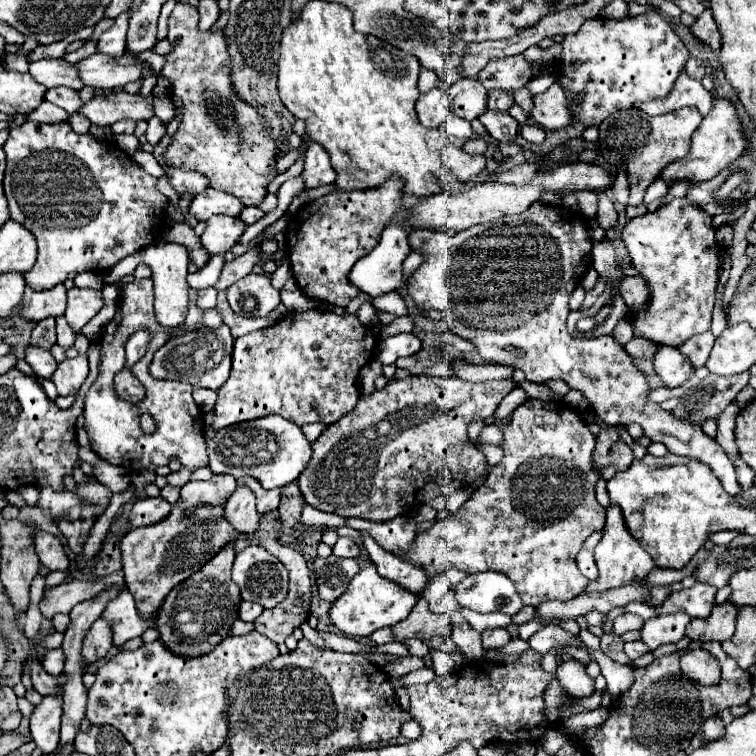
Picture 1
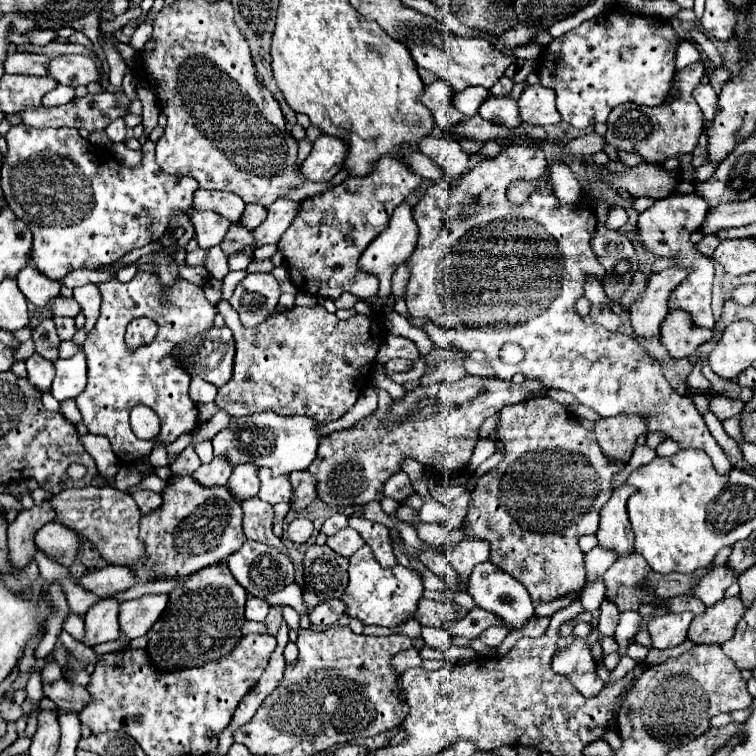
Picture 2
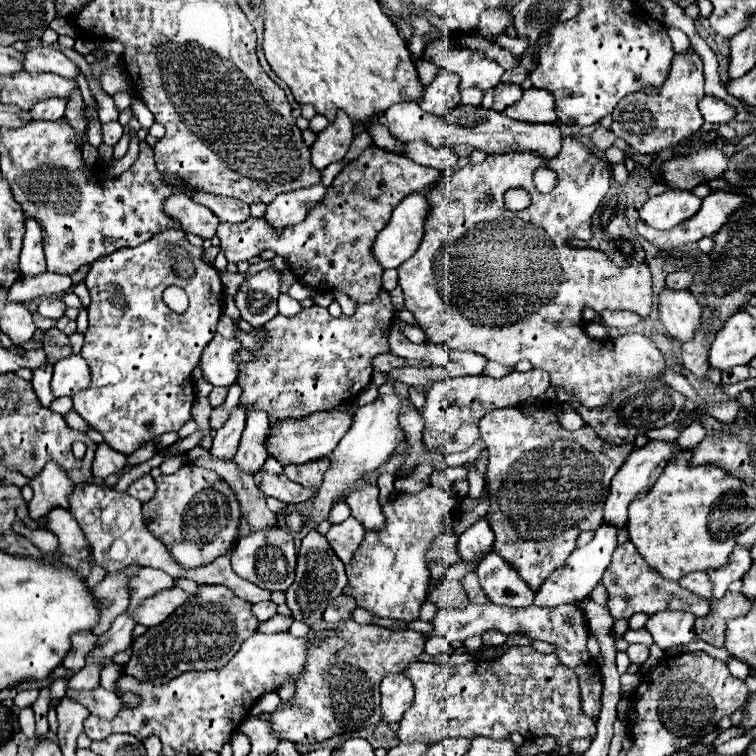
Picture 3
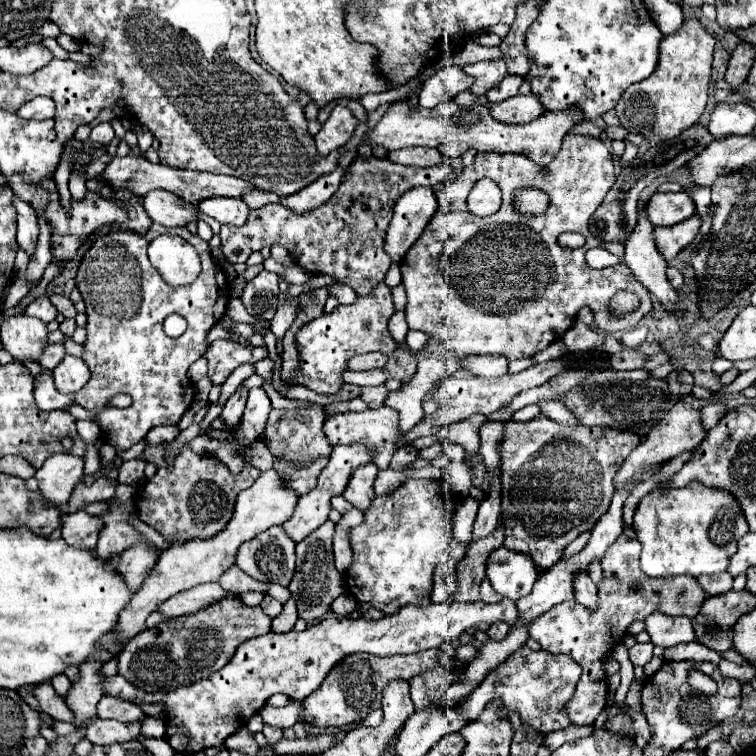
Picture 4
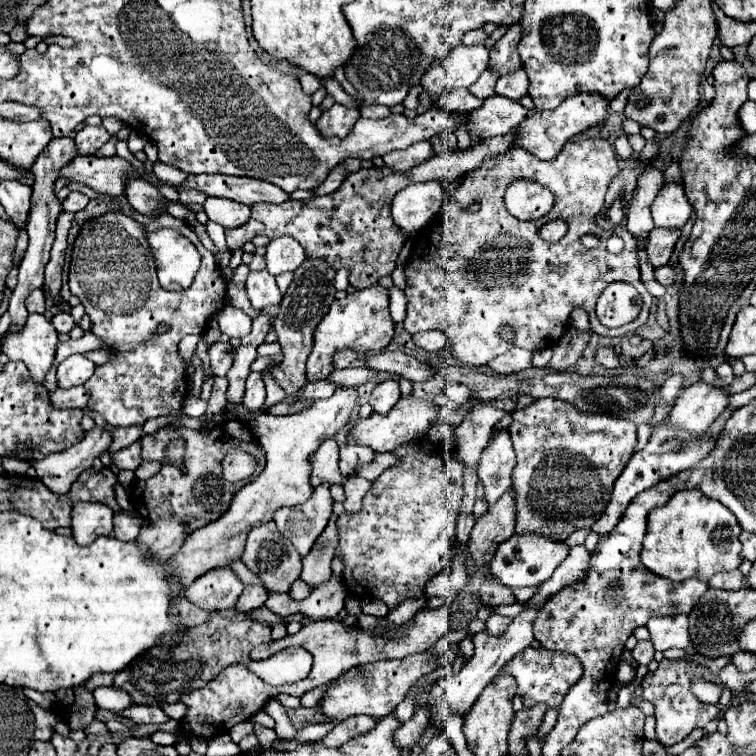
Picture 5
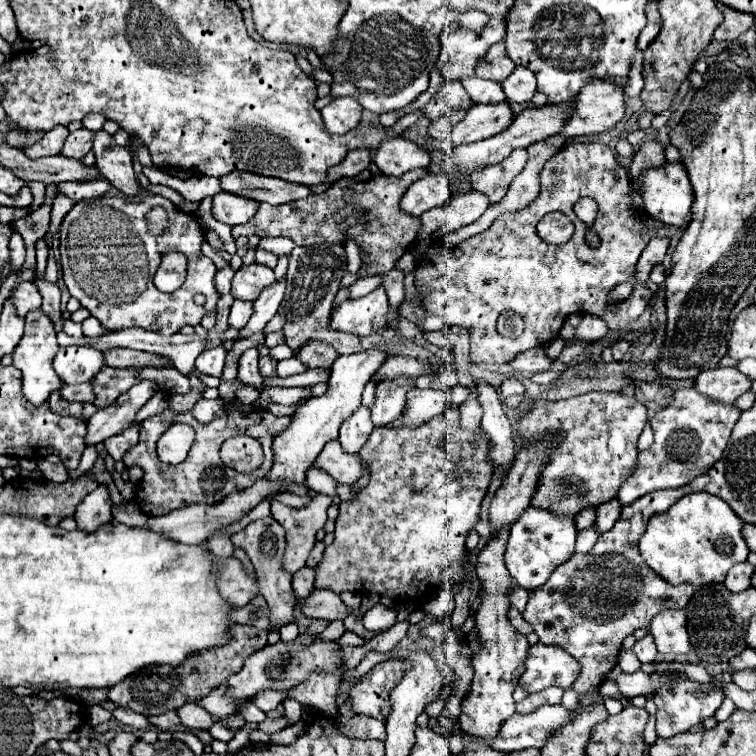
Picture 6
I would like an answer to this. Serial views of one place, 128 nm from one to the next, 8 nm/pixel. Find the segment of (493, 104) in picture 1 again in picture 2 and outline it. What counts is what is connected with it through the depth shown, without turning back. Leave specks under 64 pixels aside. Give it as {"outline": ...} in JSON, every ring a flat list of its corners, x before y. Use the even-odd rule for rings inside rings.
{"outline":[[500,78,492,88,490,88,490,94,494,96,494,98,504,98,504,96,508,96,510,94,510,90,512,90,512,86,514,86,514,82,510,80,510,78]]}

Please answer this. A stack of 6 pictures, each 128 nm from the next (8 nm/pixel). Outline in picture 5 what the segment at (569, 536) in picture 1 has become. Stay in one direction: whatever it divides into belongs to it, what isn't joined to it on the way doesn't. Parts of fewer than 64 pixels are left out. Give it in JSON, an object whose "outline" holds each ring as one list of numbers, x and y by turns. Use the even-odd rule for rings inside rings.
{"outline":[[540,398,532,406,512,412,512,418,508,430,518,458,512,472,512,490,518,496,514,532,536,532,550,540,566,540,578,528,590,528,594,524,592,512,604,512,616,478,634,454,636,424,606,414,584,414,572,404,556,398]]}

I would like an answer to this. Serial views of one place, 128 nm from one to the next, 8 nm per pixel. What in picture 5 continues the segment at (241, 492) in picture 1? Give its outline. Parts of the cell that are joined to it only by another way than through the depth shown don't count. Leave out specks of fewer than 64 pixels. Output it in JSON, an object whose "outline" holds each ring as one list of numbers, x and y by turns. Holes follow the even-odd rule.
{"outline":[[252,372,246,380,246,394,244,394,242,404,250,412,258,412,258,410,262,410,264,400,266,400,266,390,264,390,264,382,262,382,262,374]]}

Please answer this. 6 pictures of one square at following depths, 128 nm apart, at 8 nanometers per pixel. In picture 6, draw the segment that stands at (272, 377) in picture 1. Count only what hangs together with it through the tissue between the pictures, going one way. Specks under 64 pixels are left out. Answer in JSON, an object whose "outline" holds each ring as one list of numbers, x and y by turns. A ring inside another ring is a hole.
{"outline":[[376,288,368,296,342,302,330,314,330,324,338,332,350,332,356,336,378,334,388,328,388,296,384,288],[294,356,280,361,277,364,276,373,280,378,286,378,286,376,300,374,306,372,306,370,308,370,308,366,304,366,304,364]]}

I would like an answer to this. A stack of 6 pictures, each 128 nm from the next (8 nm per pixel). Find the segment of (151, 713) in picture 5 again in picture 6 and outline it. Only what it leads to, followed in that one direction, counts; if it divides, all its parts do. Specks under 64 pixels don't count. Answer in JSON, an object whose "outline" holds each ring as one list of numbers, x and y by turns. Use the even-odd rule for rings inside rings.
{"outline":[[164,712,160,716,148,716,148,722,160,730,174,730,180,726,180,718,176,712]]}

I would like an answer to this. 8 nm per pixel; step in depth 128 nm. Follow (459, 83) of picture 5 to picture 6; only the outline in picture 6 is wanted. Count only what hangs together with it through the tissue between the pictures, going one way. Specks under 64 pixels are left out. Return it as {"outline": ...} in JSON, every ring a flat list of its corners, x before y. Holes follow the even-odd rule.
{"outline":[[490,18,488,26,480,32,476,30,454,30,442,36,442,50,436,66,444,80,462,80,466,76,476,76,476,64,480,64,484,52,506,34,504,18]]}

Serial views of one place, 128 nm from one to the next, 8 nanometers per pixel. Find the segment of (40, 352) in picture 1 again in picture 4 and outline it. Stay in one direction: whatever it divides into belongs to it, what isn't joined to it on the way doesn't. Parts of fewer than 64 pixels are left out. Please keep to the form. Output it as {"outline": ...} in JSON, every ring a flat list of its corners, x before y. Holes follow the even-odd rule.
{"outline":[[44,370,40,376,36,376,34,396,40,410,62,410,74,402,74,394,60,394,54,388,50,370]]}

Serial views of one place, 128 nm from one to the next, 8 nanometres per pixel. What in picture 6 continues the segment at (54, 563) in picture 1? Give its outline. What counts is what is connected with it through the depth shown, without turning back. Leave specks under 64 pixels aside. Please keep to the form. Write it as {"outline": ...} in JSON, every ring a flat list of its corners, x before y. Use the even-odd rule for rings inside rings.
{"outline":[[98,486,92,494,88,494,78,506,74,520,78,524,78,530,82,532,94,532,102,524,112,522,112,500,106,490,106,486]]}

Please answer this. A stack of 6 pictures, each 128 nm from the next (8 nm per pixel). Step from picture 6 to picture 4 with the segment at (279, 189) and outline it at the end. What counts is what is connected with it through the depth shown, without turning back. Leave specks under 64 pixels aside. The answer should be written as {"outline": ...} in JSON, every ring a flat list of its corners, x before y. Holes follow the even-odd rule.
{"outline":[[124,156,124,158,114,158,112,164,106,166,106,170,102,172,102,178,114,186,114,188,128,188,130,192,136,192,136,194,148,194,152,190,168,190,168,192,174,192,178,196,182,196,186,202,200,202,200,200,206,200,206,198,216,198,216,196,232,196,232,198,242,198,246,192,252,192,256,188,252,188,250,184,246,184,244,180,238,180,234,176,224,176,224,174,208,174,208,172,192,172,192,170,182,170,182,168,168,168,164,164,152,164,148,162,144,156]]}

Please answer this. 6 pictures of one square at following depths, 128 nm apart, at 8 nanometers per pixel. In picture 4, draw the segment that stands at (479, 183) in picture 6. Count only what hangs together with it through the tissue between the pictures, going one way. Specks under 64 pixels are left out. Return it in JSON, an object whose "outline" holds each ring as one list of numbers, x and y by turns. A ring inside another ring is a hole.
{"outline":[[566,134,560,152,558,152,556,158,548,164,548,174,546,174,546,176,540,174,540,172,538,172,538,166,532,164,532,160,526,158,526,156,522,156,522,154,478,152,478,154,476,154,476,160,474,160,470,166,466,166,466,168,462,170,462,174,460,174,456,180,452,180,450,184,444,184,444,186,438,190,438,194,436,194,436,198,438,198,438,210,436,210,436,214,432,216,432,220,430,220,430,224,426,226,424,234,416,240,416,244,408,250,408,254,404,256,404,260,402,260,402,264,400,264,400,270,402,270,402,284,404,284,406,294,408,294,408,304,406,304,406,320,408,320,408,326,410,326,410,330,420,330,420,332,424,332,424,334,430,336,428,344,426,344,420,352,416,352,416,360,418,360,418,368,420,368,420,370,416,370,414,378,412,378,408,384,404,384,400,390,390,392,390,394,388,394,388,400,384,402,384,406,388,406,388,408,392,408,392,410,398,412,398,416,400,416,400,430,402,430,404,434,406,434,408,430,412,430,412,428,424,418,424,410,422,410,422,398,424,398,424,394,430,392,430,390,434,388,434,384,438,384,438,382,442,380,444,374,456,372,456,370,458,370,458,360,460,360,462,356,468,356,468,354,500,354,500,356,506,356,508,360,518,360,518,358,534,356,534,354,546,350,554,340,560,340,560,338,564,336,564,332,574,324,578,310,580,310,582,306,588,306,588,302,598,302,598,294,616,294,616,292,620,292,620,290,632,290,640,300,652,300,652,298,650,298,650,292,648,292,638,280,634,280,632,270,630,270,628,264,624,262,624,252,622,252,624,246,622,246,622,244,596,242,596,240,590,236,590,232,588,232,588,218,590,218,590,214,594,214,596,208,602,204,602,200,604,200,604,196,608,194,608,190,612,188,614,180,616,180,616,178,614,178,614,160,612,160,610,150,602,144,602,140,592,138,592,136,574,136,574,134],[480,178,492,178,492,180,500,186,500,190,502,190,502,200,504,200,502,206,500,206,500,210,498,210,496,214,492,214,492,216,486,216,486,218,474,216,474,214,468,210,468,204,466,204,468,192,474,188,474,184,476,184],[518,188,538,188,538,190,546,192,546,196,548,196,548,200,550,200,546,212,542,212,540,216,536,216,536,214,528,216,528,214,518,212,518,210,512,206,512,192,518,190],[562,232,580,232,580,234,586,238,586,246,582,246,582,248,578,248,578,250,560,248,558,242,556,242,556,236,562,234],[594,244,596,244,596,246,602,246,604,250,608,250,608,252,612,252,612,254,616,254,616,256,620,258,620,262,614,264,612,267,608,266,604,270,588,268,588,264,586,264,586,260,584,260,584,254,586,254,588,248,592,248]]}

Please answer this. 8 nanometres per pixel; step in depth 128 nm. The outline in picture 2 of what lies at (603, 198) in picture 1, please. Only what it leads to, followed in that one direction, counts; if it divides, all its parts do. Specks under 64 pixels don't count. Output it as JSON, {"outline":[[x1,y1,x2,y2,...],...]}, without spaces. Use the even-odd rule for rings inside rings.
{"outline":[[612,204,612,210,608,208,606,226,612,228,612,230,618,230,618,228,622,228,626,222,628,222,628,214,626,214,626,210,624,210,622,206,618,206,618,204]]}

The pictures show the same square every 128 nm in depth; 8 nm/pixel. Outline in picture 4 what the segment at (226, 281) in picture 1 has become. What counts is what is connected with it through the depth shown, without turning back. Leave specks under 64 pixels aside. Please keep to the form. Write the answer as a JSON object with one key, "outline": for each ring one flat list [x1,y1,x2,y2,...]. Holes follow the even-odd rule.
{"outline":[[336,168,334,172,330,172,326,176,320,176,320,180,312,182,308,188,302,188,300,192,282,198,280,204,286,206,288,210,296,212,296,214,310,212,312,208,318,208,320,204,324,204,324,202,328,202,332,198,332,194,336,192,336,188,340,186,340,180,342,180,344,172,346,170]]}

